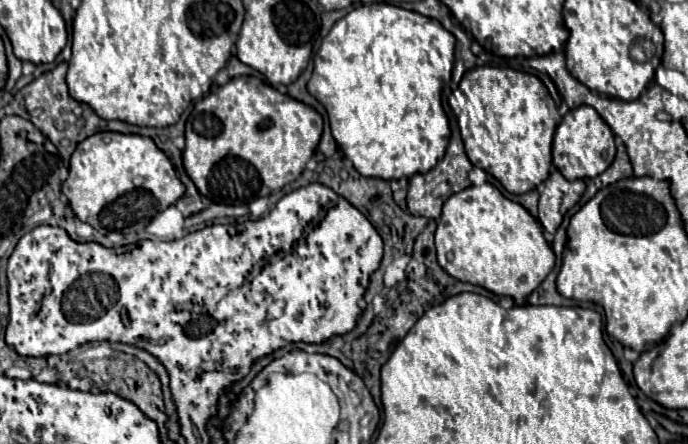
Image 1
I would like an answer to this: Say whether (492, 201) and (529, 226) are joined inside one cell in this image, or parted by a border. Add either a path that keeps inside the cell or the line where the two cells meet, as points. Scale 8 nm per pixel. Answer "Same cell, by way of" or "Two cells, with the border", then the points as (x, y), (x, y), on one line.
Same cell, by way of (506, 217)

